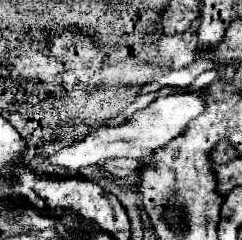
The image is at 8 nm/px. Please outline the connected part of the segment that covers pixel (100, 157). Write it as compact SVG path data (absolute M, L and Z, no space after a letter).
M192 91L192 93L182 93L182 95L168 95L168 97L158 97L156 101L152 101L146 109L136 111L134 115L130 115L126 119L126 123L122 125L114 125L114 127L100 127L94 129L88 137L84 137L82 141L74 143L72 147L66 147L54 155L48 157L50 165L54 169L60 171L68 171L68 173L76 173L78 169L86 167L86 165L96 165L96 163L104 163L108 159L118 159L118 157L132 157L132 159L144 159L148 157L148 153L154 153L156 149L160 149L162 145L170 143L174 137L182 135L182 131L186 131L186 125L198 117L204 111L204 99L202 99L202 91Z

